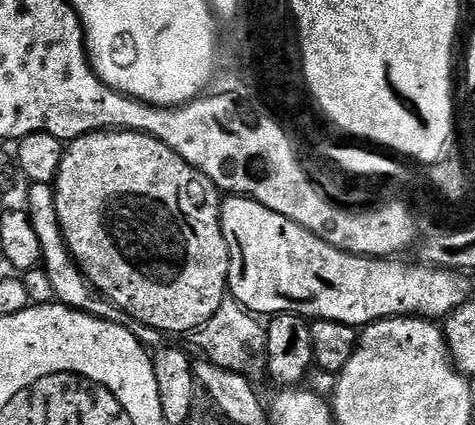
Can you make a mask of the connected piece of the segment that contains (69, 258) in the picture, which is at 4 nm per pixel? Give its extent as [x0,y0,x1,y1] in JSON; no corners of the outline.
[27,183,126,323]

